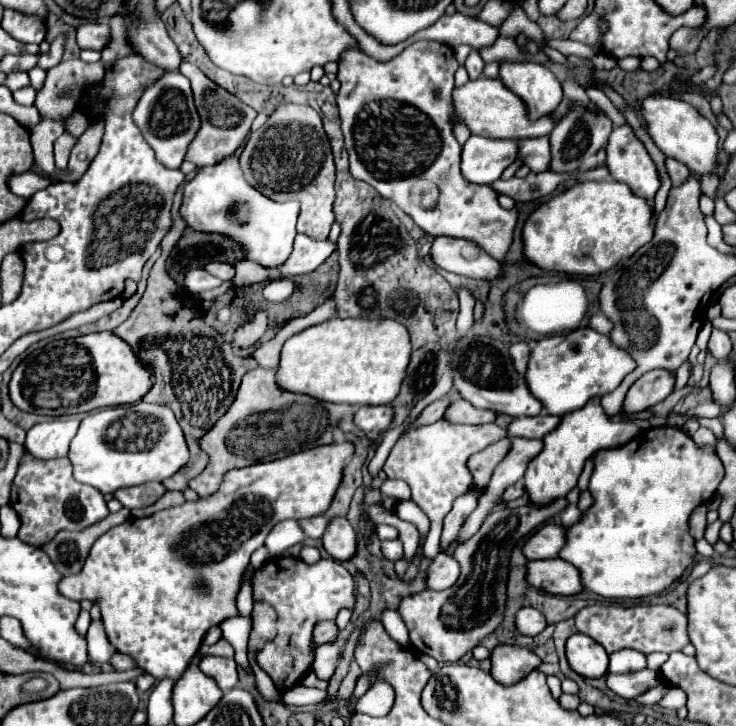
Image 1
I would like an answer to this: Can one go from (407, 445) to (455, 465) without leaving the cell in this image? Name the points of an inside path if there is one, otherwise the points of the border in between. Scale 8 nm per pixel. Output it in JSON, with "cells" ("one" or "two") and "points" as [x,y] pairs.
{"cells":"one","points":[[432,449]]}

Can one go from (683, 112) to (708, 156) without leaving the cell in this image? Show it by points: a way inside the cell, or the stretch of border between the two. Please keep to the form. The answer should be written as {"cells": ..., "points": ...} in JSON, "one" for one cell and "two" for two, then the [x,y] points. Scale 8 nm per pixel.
{"cells":"one","points":[[693,133]]}

